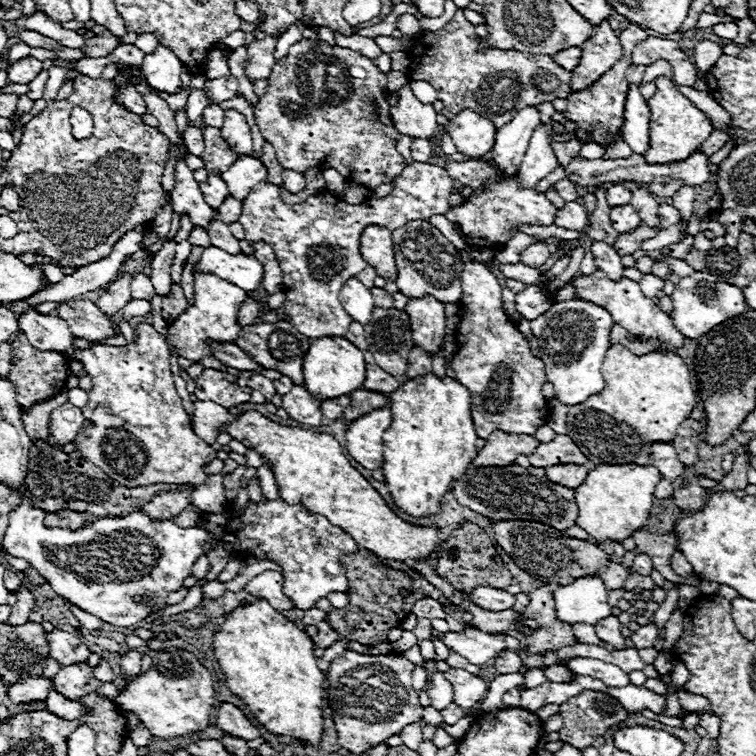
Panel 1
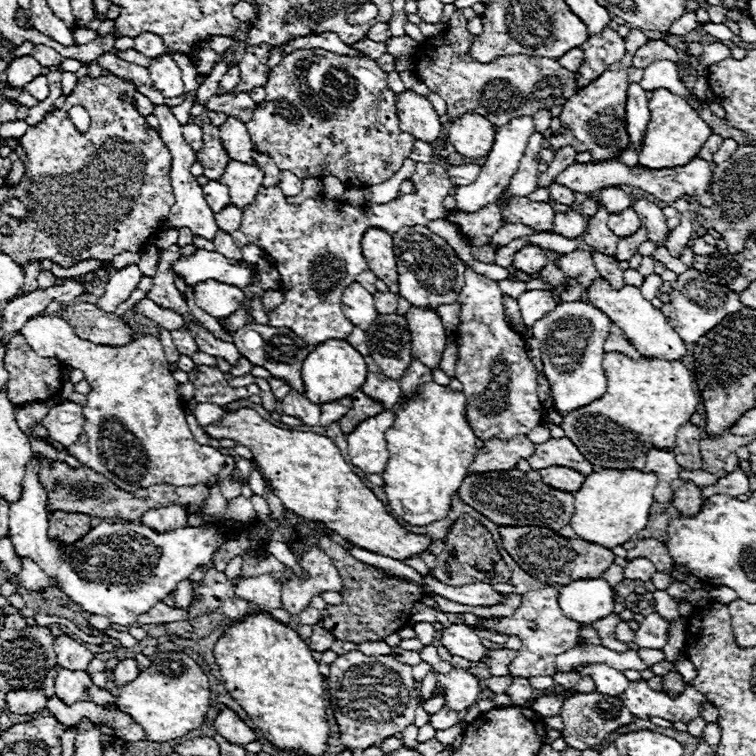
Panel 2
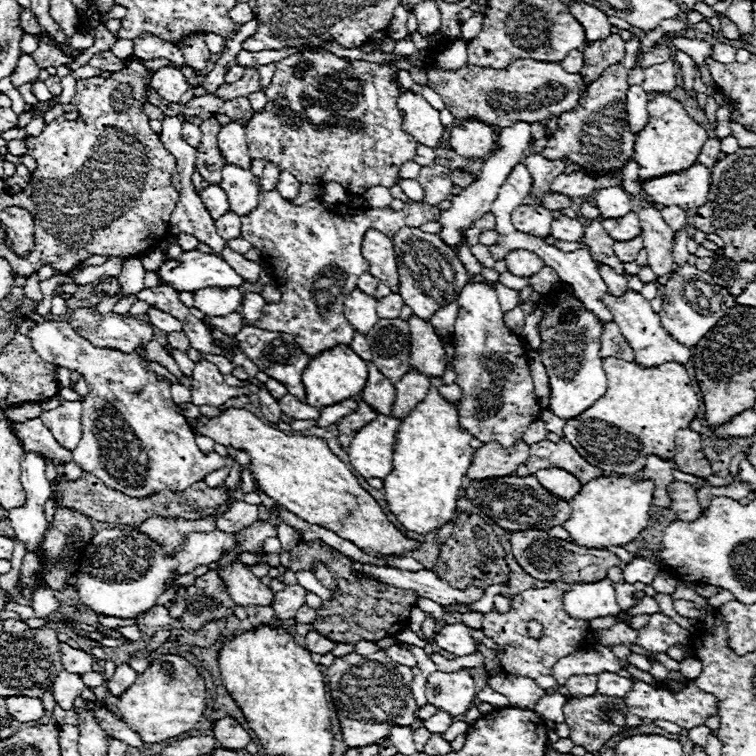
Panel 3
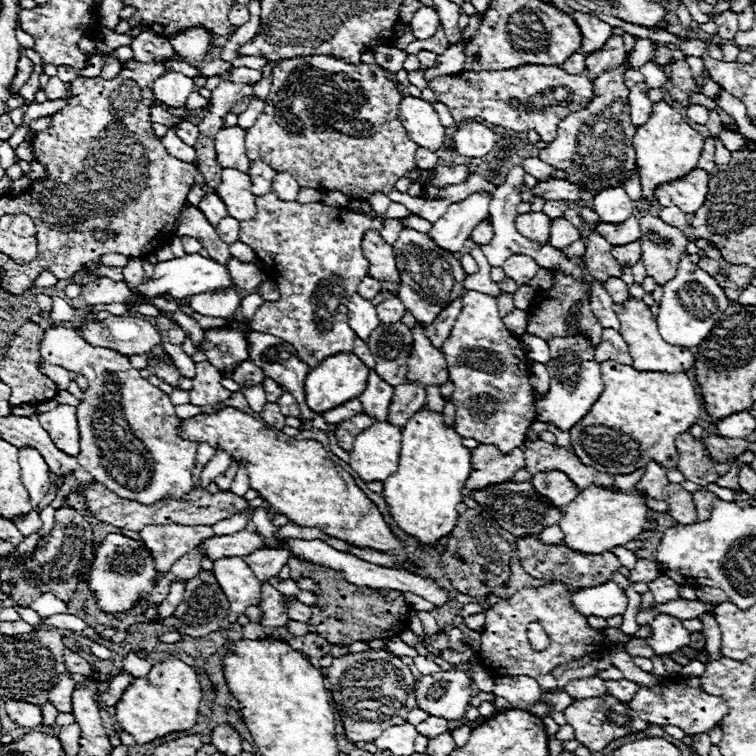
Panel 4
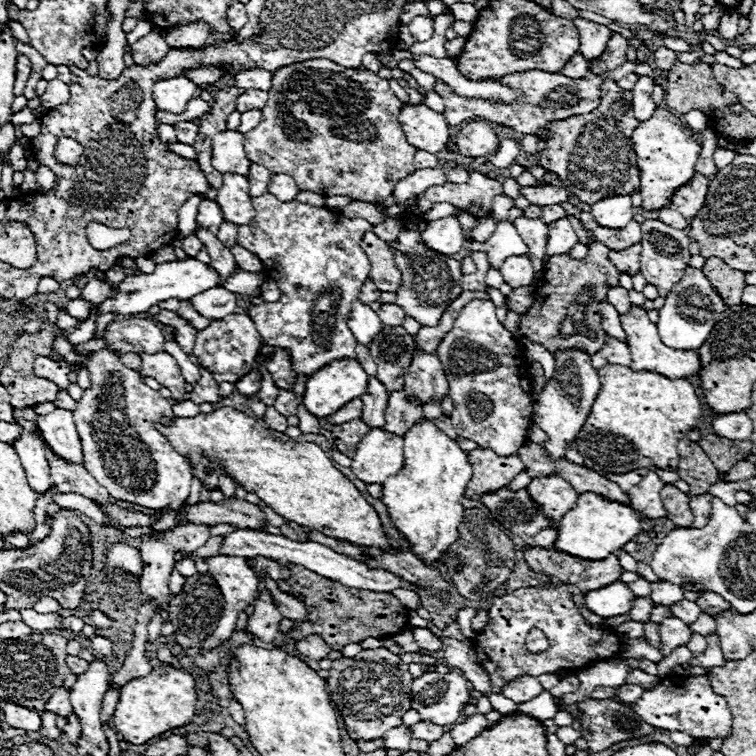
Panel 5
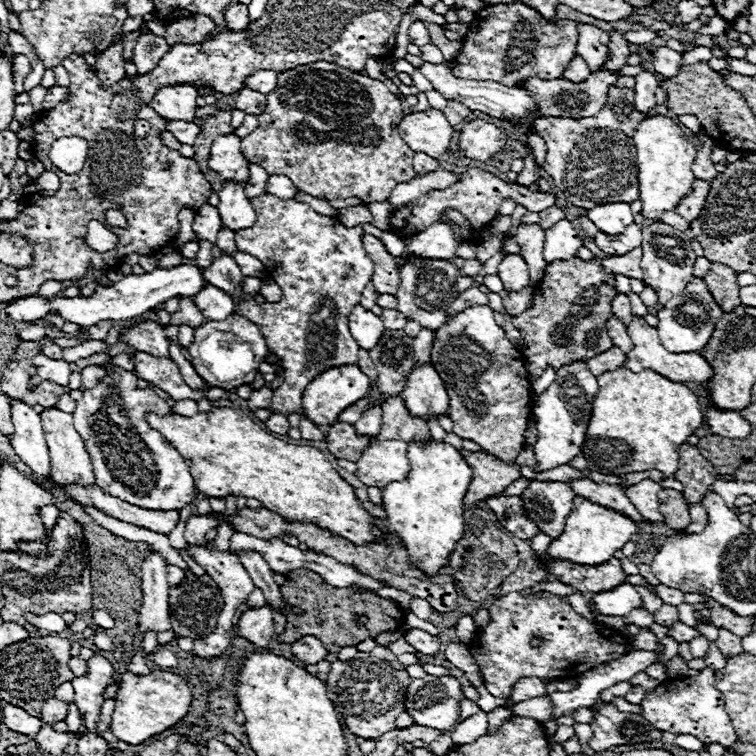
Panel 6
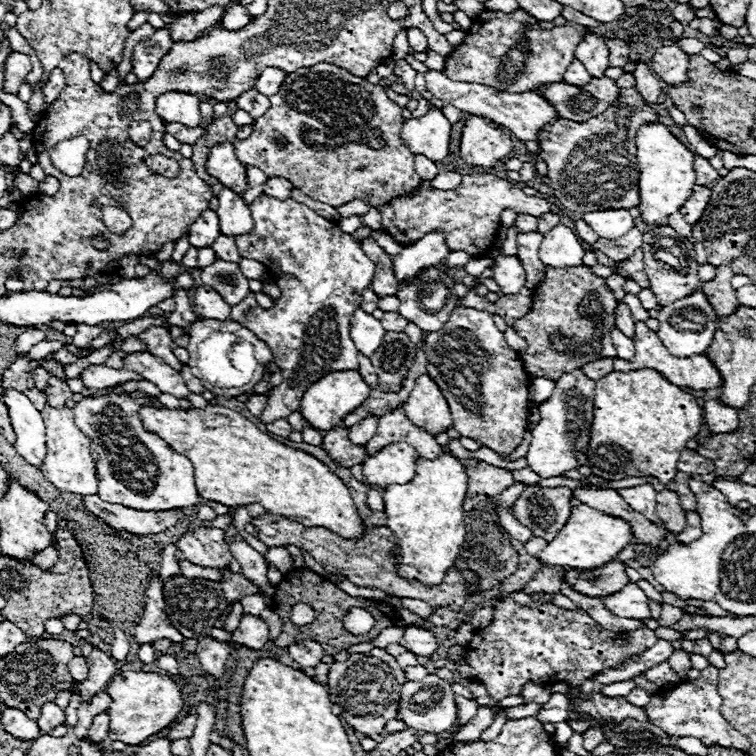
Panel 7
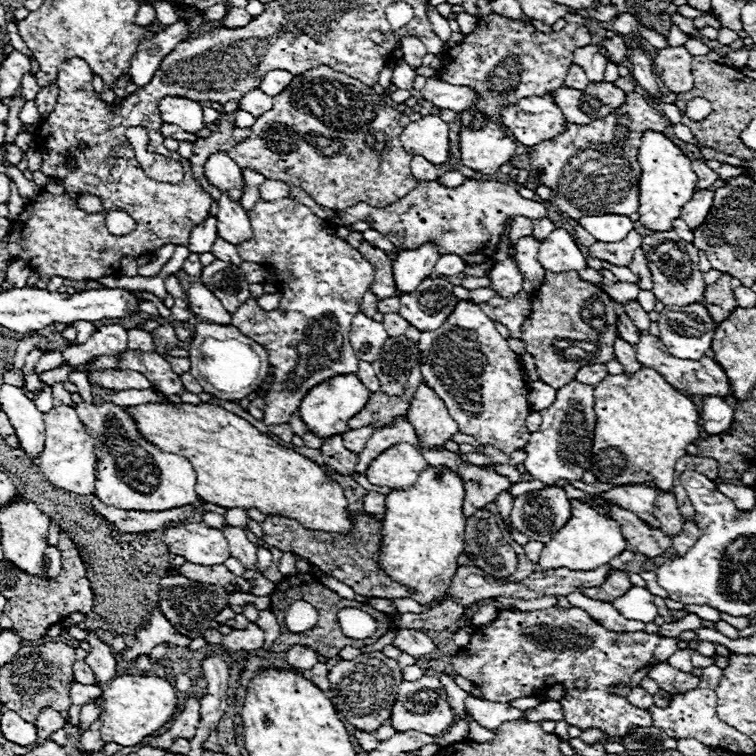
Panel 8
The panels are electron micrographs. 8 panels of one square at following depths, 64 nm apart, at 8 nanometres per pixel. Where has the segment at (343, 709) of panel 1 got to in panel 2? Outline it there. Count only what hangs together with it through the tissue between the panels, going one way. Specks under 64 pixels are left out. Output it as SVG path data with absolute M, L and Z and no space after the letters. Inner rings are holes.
M354 650L338 656L330 664L330 674L326 678L330 704L340 728L340 742L347 749L366 749L377 745L384 738L414 724L416 692L412 666L400 664L392 656L364 656Z

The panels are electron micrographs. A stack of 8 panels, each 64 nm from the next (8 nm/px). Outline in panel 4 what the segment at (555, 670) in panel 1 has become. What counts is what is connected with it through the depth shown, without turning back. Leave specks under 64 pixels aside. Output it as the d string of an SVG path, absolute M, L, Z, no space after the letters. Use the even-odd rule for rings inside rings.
M572 680L566 688L566 692L574 698L574 700L582 700L582 698L596 698L596 696L608 696L608 690L604 686L602 680Z

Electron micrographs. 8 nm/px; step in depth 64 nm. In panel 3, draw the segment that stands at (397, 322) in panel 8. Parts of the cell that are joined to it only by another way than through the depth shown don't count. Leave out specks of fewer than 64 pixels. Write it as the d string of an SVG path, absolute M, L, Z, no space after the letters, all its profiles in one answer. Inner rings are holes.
M390 294L390 296L382 298L382 300L378 300L376 310L378 310L378 316L380 316L380 318L392 320L392 318L398 318L398 316L400 316L402 306L404 306L402 298L400 298L398 294Z

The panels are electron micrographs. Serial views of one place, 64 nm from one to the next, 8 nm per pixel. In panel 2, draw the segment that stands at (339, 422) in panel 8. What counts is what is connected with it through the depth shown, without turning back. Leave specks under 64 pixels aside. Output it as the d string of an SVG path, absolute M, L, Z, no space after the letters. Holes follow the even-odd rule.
M328 340L314 348L304 360L302 380L306 388L306 398L318 406L346 398L362 388L366 382L366 362L360 352L356 352L346 340Z

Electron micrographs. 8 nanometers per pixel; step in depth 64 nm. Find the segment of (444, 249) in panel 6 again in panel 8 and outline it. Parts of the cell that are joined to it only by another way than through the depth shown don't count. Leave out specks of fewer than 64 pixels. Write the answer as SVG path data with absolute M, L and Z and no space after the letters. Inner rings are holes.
M424 244L420 250L400 252L394 260L394 282L398 294L414 292L422 280L432 274L432 268L438 260L438 252L432 244Z

